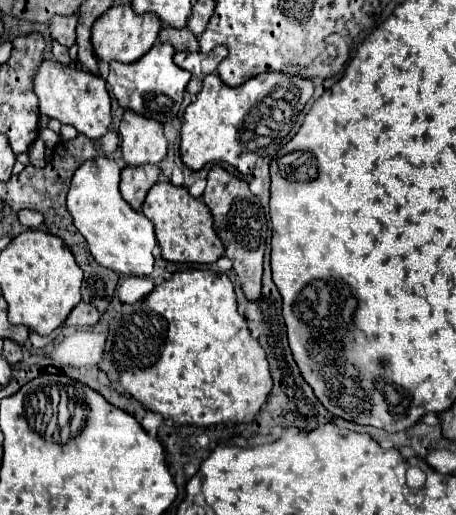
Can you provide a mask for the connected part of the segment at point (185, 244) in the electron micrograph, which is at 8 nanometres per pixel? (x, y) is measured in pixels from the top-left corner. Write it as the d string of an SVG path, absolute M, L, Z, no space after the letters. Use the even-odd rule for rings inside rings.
M157 182L143 202L143 214L155 224L161 256L169 262L213 264L225 254L225 248L213 230L213 218L207 206L189 196L187 188L177 188L169 182Z

